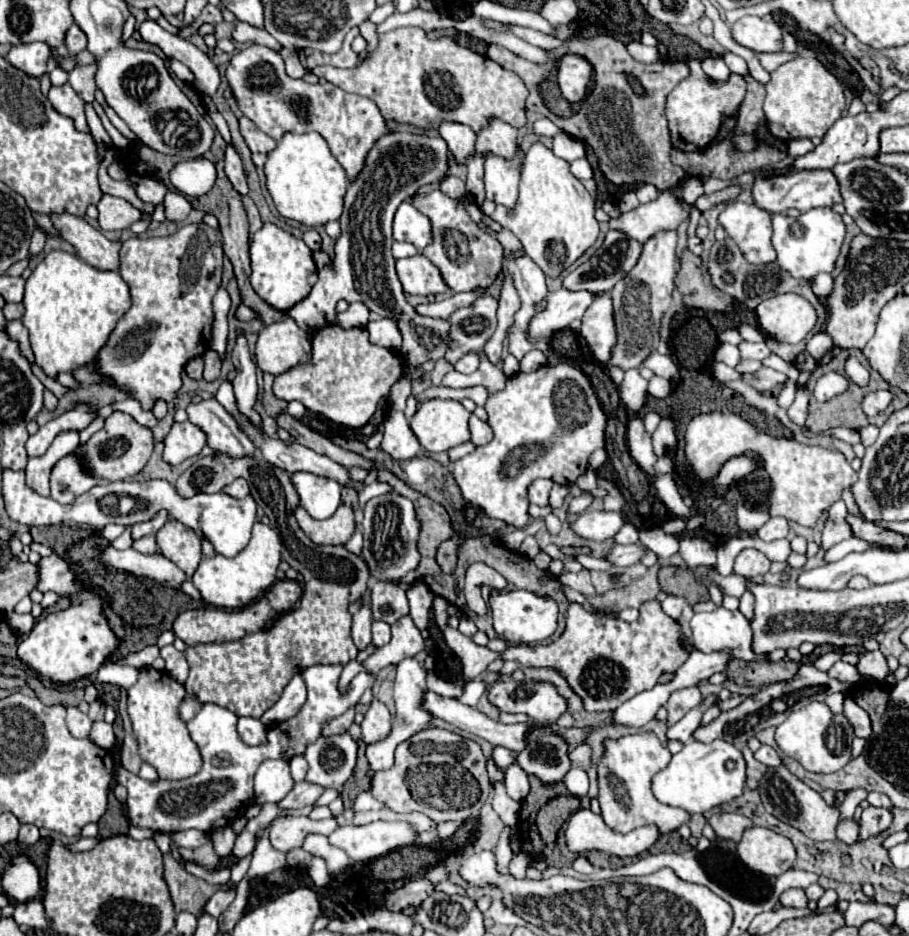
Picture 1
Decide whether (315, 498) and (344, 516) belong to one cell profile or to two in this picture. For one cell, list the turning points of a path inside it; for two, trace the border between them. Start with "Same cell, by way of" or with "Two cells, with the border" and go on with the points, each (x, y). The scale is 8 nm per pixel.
Two cells, with the border (299, 505), (312, 518), (326, 520), (326, 518), (330, 518), (336, 512), (342, 502)

